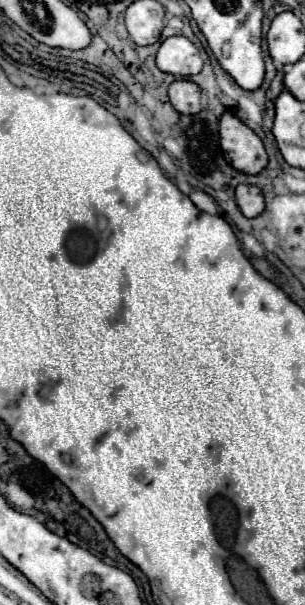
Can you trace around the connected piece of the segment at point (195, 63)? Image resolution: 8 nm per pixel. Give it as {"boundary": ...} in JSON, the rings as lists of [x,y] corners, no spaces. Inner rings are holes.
{"boundary":[[[171,36],[161,44],[157,52],[157,66],[163,72],[189,78],[201,72],[203,58],[197,46],[189,42],[185,36]]]}

